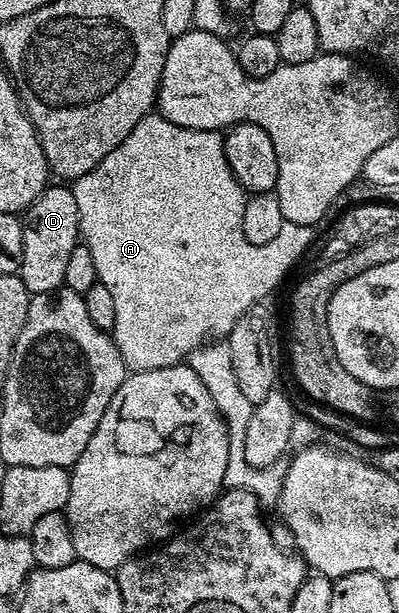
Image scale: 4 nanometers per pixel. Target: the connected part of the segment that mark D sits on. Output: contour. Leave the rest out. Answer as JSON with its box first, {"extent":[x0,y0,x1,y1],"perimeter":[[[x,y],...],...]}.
{"extent":[17,184,81,293],"perimeter":[[[48,184],[42,195],[25,210],[22,222],[23,254],[17,275],[25,283],[28,293],[52,293],[63,285],[69,255],[81,241],[77,199],[73,199],[66,184]]]}

